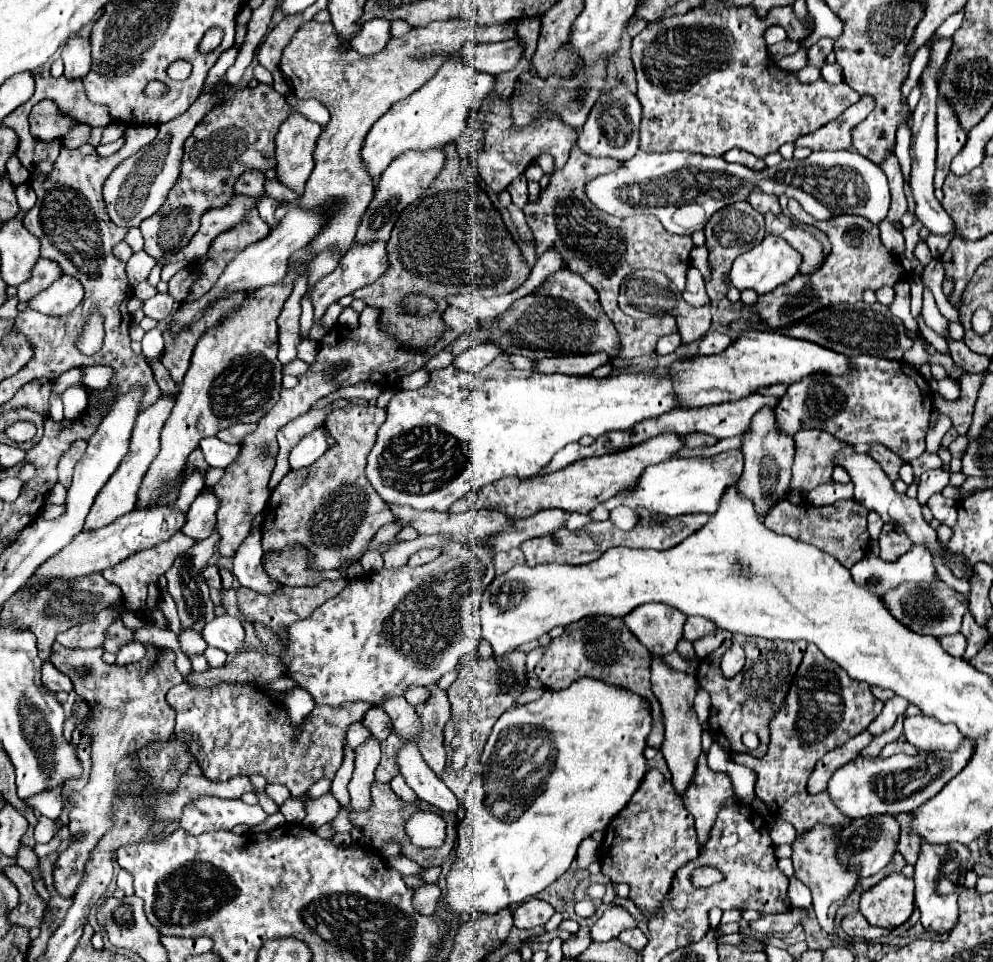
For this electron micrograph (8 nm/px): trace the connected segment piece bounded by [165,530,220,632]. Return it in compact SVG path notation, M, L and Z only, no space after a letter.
M214 530L212 533L211 538L191 546L191 550L187 550L187 554L179 554L179 558L175 558L173 566L165 572L167 590L169 590L169 594L173 596L173 600L177 604L181 626L183 628L193 628L197 632L201 632L203 626L215 618L213 616L213 602L209 598L209 588L207 588L207 584L203 580L203 574L201 574L203 568L207 566L207 560L213 556L215 542L219 542L220 539L217 530Z

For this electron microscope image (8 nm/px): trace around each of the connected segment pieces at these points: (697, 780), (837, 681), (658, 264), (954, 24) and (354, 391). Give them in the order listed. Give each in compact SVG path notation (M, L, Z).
M701 754L693 784L683 796L685 808L695 816L699 846L707 842L707 834L711 832L711 826L717 814L723 810L723 802L727 798L735 800L735 790L731 790L731 778L727 778L727 774L713 772L705 762L705 754Z
M807 646L803 662L793 678L793 684L789 688L785 706L781 708L781 712L771 720L771 744L769 744L769 752L763 758L754 758L750 754L737 753L731 757L737 764L749 766L751 770L757 772L757 796L771 808L773 814L785 818L787 822L791 822L795 826L797 832L809 830L813 828L817 822L829 824L829 826L847 826L851 822L851 818L843 816L835 804L829 800L827 792L821 794L807 794L807 780L817 764L817 760L821 760L829 750L835 750L837 746L843 746L851 736L861 734L863 730L867 730L867 726L873 722L875 716L879 716L883 708L883 702L877 700L869 686L865 682L855 682L853 678L849 678L849 674L841 668L835 666L835 662L831 662L829 658L823 658L823 652L817 646Z
M573 146L571 156L565 164L565 168L557 170L551 178L551 184L541 192L541 198L537 202L529 202L523 212L527 218L527 224L533 232L533 240L535 240L535 254L541 256L547 250L557 250L563 256L563 266L567 270L571 270L573 274L583 276L599 294L601 306L607 312L607 316L611 318L611 322L615 324L619 336L621 336L621 350L619 350L619 358L637 358L637 356L647 356L653 354L657 348L657 342L661 336L677 332L677 324L675 320L633 320L627 318L627 314L623 314L617 306L617 296L619 296L619 286L623 284L623 278L627 278L627 274L633 274L637 268L653 268L653 270L661 270L663 274L667 274L667 278L671 282L675 282L677 290L683 292L685 290L685 274L689 268L689 252L693 248L693 242L689 236L673 236L667 234L667 230L663 228L663 224L659 222L659 218L651 218L651 216L631 216L631 218L615 218L609 214L603 214L597 206L591 206L589 198L583 194L583 184L587 184L591 178L607 174L611 170L617 170L619 166L623 166L623 162L613 160L613 158L593 158L583 154L577 146Z
M963 10L955 12L953 16L949 16L949 18L947 18L939 28L937 28L935 36L937 36L937 34L941 34L941 36L945 36L945 38L951 38L951 36L953 36L953 32L961 26L961 22L963 22Z
M369 381L360 382L355 385L340 388L337 391L329 394L327 397L320 399L312 406L311 410L321 409L324 406L341 397L342 398L358 397L368 401L373 398L376 399L380 395L380 393L381 387L379 385L373 384L372 382Z

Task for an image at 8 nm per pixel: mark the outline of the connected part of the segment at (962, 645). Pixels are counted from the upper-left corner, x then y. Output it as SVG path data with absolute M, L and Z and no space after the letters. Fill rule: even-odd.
M959 632L959 634L951 634L947 638L939 638L939 642L943 644L943 648L951 654L951 656L963 656L965 648L967 648L967 638Z

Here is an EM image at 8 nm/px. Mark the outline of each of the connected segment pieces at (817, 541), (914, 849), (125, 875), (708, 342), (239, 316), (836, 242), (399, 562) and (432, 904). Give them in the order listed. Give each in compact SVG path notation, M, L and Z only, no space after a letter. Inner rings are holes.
M783 500L769 512L769 516L765 518L765 526L773 532L787 534L801 542L813 544L813 546L825 550L827 554L835 556L843 566L851 568L867 554L867 546L869 546L867 514L869 514L869 510L865 506L859 506L859 502L853 502L853 500L839 500L835 504L821 506L821 508L807 504L807 502L791 504L789 500Z
M901 834L897 850L905 856L905 860L909 864L915 864L917 852L919 852L919 844L921 844L921 838L915 838L915 834Z
M121 869L117 874L117 888L121 888L125 892L125 896L134 894L133 878L126 870Z
M707 332L699 342L699 354L719 354L731 344L731 336L723 332Z
M289 268L289 274L283 282L255 290L251 300L247 300L239 312L233 312L217 328L207 330L203 334L203 338L199 338L193 358L191 358L191 366L183 378L179 394L177 394L175 408L171 410L171 416L167 418L167 422L161 430L161 452L157 454L149 472L143 478L139 498L137 498L139 508L155 502L157 496L161 494L161 486L165 482L173 482L181 476L181 472L185 470L187 456L199 446L199 440L203 440L207 436L217 436L219 430L229 428L231 424L237 424L237 422L257 422L261 416L265 416L275 406L275 402L279 400L281 378L283 378L283 374L281 374L283 366L277 360L277 324L275 324L275 320L293 290L293 282L295 282L295 270Z
M789 200L789 212L797 222L803 222L807 226L815 226L817 230L825 232L831 242L831 252L825 258L823 266L813 274L797 274L791 282L785 282L783 286L775 288L771 294L759 296L757 300L757 312L763 320L771 326L785 326L789 322L795 322L799 318L809 316L811 312L823 308L823 306L835 306L839 302L855 304L861 300L861 294L865 288L877 290L883 284L895 286L899 280L907 280L909 274L905 272L901 260L891 254L881 238L879 228L863 216L835 216L831 220L819 222L811 214L799 206L799 202Z
M417 536L415 540L411 542L399 542L397 546L393 546L391 550L387 550L383 554L383 562L385 562L385 570L399 570L407 564L409 556L415 554L417 550L421 548L427 548L427 546L441 546L445 542L445 538L441 536Z
M425 884L425 886L413 890L413 906L423 916L435 914L439 900L441 900L441 890L437 884Z

